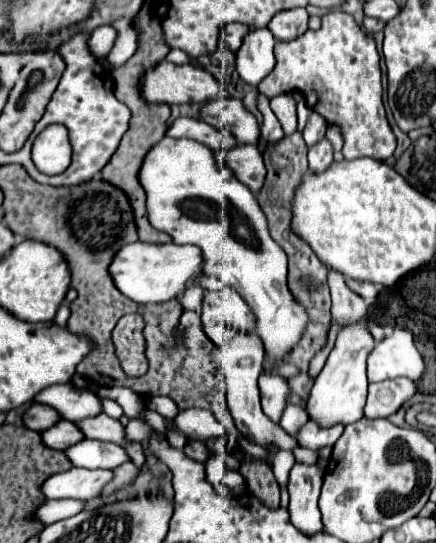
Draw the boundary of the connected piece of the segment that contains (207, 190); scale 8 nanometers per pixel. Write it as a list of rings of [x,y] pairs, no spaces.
[[[162,138],[140,168],[140,182],[148,194],[148,218],[156,230],[174,238],[176,244],[196,244],[206,256],[204,274],[218,276],[224,284],[234,286],[246,298],[252,314],[256,316],[256,332],[264,342],[266,366],[258,378],[262,410],[278,424],[290,396],[288,380],[272,370],[284,360],[290,350],[300,342],[306,322],[310,320],[306,308],[298,304],[288,288],[288,258],[286,252],[270,238],[266,216],[258,206],[248,186],[214,162],[214,150],[194,142]]]

